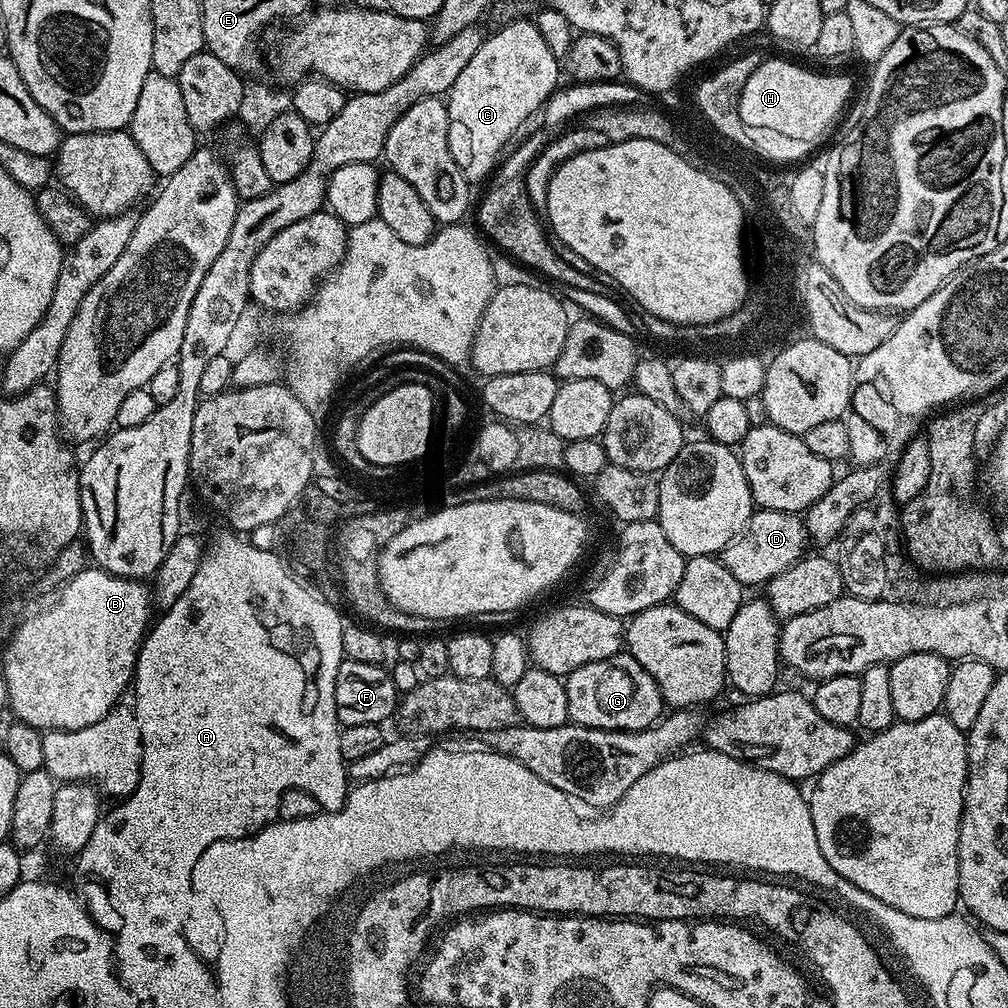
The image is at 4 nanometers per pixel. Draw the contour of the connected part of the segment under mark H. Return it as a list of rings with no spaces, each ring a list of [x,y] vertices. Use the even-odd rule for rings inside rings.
[[[761,59],[760,65],[754,70],[755,76],[748,81],[743,98],[744,119],[749,124],[765,124],[777,128],[789,136],[811,137],[817,132],[831,131],[832,123],[840,116],[840,111],[848,104],[848,95],[852,92],[852,84],[844,76],[827,76],[824,72],[811,72],[800,64],[791,64],[788,60]]]

